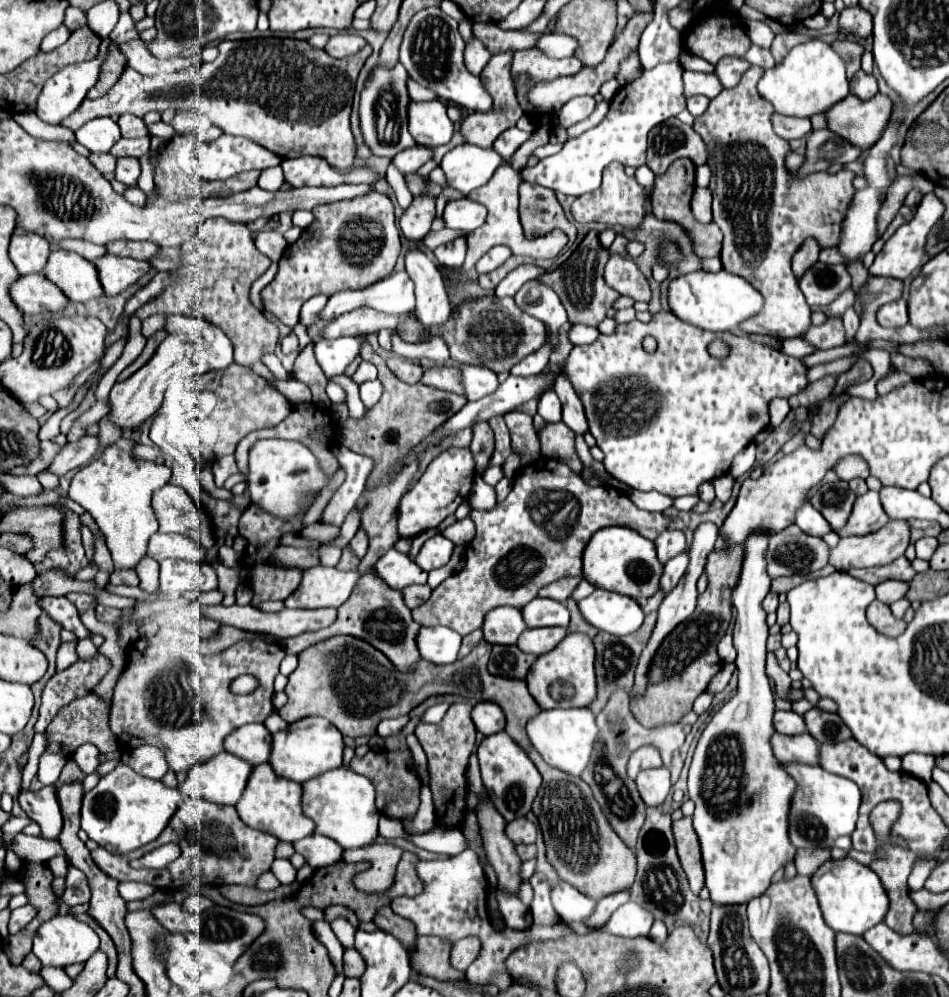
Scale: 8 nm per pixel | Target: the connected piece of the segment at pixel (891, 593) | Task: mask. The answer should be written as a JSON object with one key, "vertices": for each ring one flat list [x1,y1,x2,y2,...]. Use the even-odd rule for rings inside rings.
{"vertices":[[888,580,888,582,876,586,876,598,878,598,880,602,888,604,888,606,890,606,892,602,900,600,906,592,908,592,908,584,900,584,898,580,894,580,894,582]]}

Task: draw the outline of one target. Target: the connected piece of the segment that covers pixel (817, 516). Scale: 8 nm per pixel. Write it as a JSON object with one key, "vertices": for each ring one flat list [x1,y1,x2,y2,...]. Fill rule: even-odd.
{"vertices":[[804,504,796,512,796,526,800,526,810,536,824,536,832,532,830,524,824,520,824,516,816,508,812,508,812,504]]}

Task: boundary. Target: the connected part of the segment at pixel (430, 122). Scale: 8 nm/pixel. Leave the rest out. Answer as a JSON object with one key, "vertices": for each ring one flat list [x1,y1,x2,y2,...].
{"vertices":[[440,100,408,102,408,126,418,144,442,146,448,144,454,134,454,124,446,116,446,106]]}

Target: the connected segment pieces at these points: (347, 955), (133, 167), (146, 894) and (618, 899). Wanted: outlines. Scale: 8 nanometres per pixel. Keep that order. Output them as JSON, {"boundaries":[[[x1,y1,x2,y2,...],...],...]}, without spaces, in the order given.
{"boundaries":[[[346,948,344,950,344,974,348,978,360,978,366,970,366,962,360,956,360,952,356,948]],[[118,158,115,169,115,179,124,182,126,186,138,186,140,176,140,162,137,158]],[[120,882,120,896,126,900,126,902,134,902,134,900,146,900,150,898,156,888,150,886,150,884,142,884,142,882]],[[618,892,618,894,612,894,612,896,602,898,602,900,596,904,594,912,584,920,584,924,586,924,588,928,592,928,592,930,602,928,602,926,610,920,612,912,614,912,618,906,622,906,624,902,628,902,628,898,630,898,628,892]]]}

